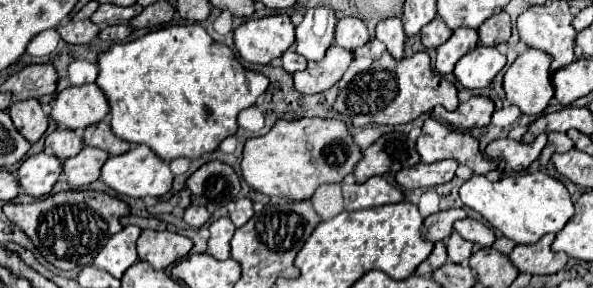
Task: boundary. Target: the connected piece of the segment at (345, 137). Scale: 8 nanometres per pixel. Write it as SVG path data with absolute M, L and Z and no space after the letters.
M297 119L277 121L267 135L251 137L245 143L241 171L245 181L267 197L311 199L323 183L339 183L361 161L363 151L353 141L347 125L339 119Z

